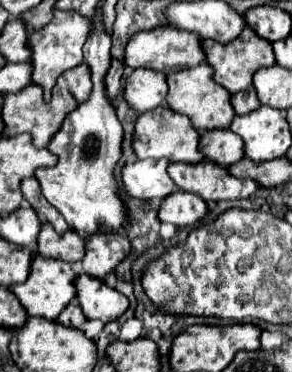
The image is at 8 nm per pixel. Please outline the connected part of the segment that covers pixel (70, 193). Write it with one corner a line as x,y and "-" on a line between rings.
95,17
95,27
83,47
85,63
91,67
93,93
87,101
83,101
75,111
67,115
61,131
57,131
57,137
53,137
53,143
49,143
49,151
59,155
57,165
41,167
35,171
43,197
65,217
69,229
81,237
95,233
121,233
121,227
125,227
129,219
125,201
119,197
119,183
115,179
115,165
121,159
123,127
105,89
105,75
109,71
109,47
111,37
103,31
99,17

